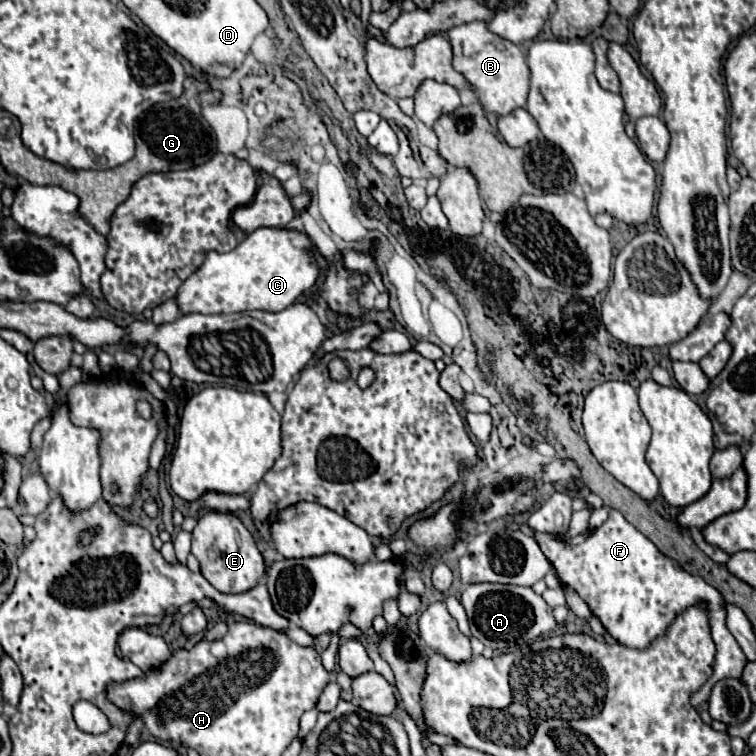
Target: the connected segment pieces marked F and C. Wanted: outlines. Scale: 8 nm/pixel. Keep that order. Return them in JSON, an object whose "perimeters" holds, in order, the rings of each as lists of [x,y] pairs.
{"perimeters":[[[[611,511],[609,519],[595,529],[583,543],[579,545],[569,545],[567,541],[559,539],[557,535],[551,533],[539,533],[535,531],[535,541],[541,547],[543,555],[549,559],[549,563],[555,567],[555,573],[561,581],[561,585],[573,589],[591,609],[591,613],[603,623],[603,627],[611,633],[613,639],[617,639],[621,645],[625,647],[633,647],[633,649],[645,649],[653,639],[663,637],[667,633],[669,627],[669,619],[673,619],[675,615],[683,613],[687,607],[697,605],[697,603],[705,603],[707,607],[707,617],[713,619],[711,627],[711,637],[715,641],[715,671],[713,675],[707,679],[707,683],[703,687],[699,687],[693,695],[691,695],[691,705],[699,707],[709,699],[709,691],[713,687],[713,683],[717,683],[717,679],[725,679],[725,675],[737,675],[737,679],[741,679],[741,671],[747,663],[747,657],[743,655],[741,647],[737,647],[737,641],[733,639],[733,635],[729,633],[729,629],[725,627],[725,609],[723,609],[723,597],[721,593],[707,585],[701,577],[695,577],[691,573],[687,573],[677,561],[673,561],[671,557],[663,555],[653,541],[649,541],[641,531],[637,531],[619,511]]],[[[259,227],[253,233],[249,233],[243,243],[239,243],[229,253],[217,253],[211,251],[203,265],[179,287],[179,309],[181,313],[189,311],[201,311],[205,315],[219,315],[219,313],[245,313],[253,309],[263,311],[283,311],[291,303],[297,301],[299,295],[303,295],[307,289],[311,289],[319,279],[319,267],[317,267],[317,247],[313,239],[297,229],[289,227]]]]}

